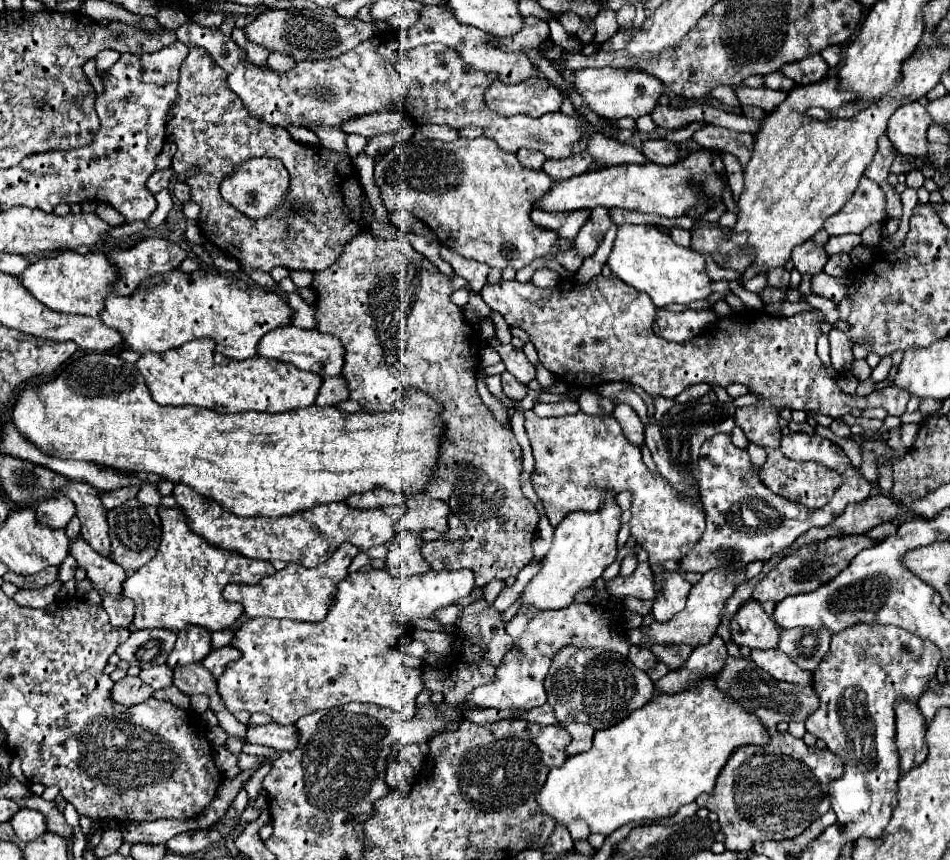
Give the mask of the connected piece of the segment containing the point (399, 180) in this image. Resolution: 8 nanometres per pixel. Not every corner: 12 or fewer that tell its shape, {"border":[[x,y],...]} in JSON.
{"border":[[489,137],[391,147],[389,217],[495,269],[547,255],[551,179]]}

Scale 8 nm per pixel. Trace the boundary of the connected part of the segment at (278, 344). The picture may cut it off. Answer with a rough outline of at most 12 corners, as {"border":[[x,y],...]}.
{"border":[[295,325],[261,337],[257,355],[341,375],[337,337]]}

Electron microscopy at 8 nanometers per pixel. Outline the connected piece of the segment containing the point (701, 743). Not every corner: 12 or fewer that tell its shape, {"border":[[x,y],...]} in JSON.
{"border":[[713,679],[657,693],[549,771],[555,825],[607,837],[711,793],[767,743]]}

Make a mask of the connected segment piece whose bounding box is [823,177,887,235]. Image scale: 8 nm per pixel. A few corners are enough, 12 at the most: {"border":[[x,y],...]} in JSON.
{"border":[[861,177],[855,193],[823,229],[863,233],[887,221],[885,191]]}

